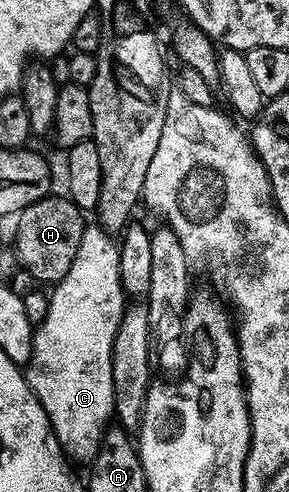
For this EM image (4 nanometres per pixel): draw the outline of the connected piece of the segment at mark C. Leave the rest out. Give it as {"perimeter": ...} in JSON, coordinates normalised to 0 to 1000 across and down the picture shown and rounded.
{"perimeter":[[[343,457],[294,459],[270,514],[256,514],[256,539],[242,539],[242,555],[176,585],[170,634],[111,685],[111,732],[90,742],[90,768],[118,807],[131,807],[145,831],[159,831],[201,904],[253,943],[311,945],[339,929],[360,880],[394,852],[388,711],[436,622],[408,555],[412,520],[412,492],[377,472]]]}

